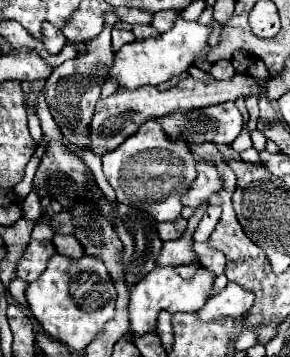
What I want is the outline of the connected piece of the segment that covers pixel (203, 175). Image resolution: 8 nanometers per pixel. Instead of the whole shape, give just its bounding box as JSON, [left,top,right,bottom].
[184,162,224,208]

